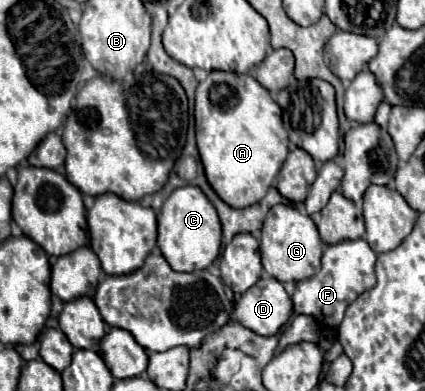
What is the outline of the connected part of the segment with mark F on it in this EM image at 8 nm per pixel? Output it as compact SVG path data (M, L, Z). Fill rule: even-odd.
M346 240L346 242L338 242L338 244L328 246L322 256L320 272L314 274L312 278L300 280L296 284L296 290L292 294L294 314L296 316L306 314L306 316L314 318L314 322L318 324L318 328L322 332L336 330L344 318L344 310L362 292L374 288L374 284L376 284L374 264L376 264L376 254L366 244L366 240Z

